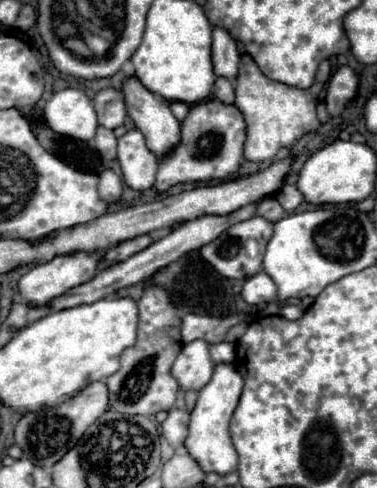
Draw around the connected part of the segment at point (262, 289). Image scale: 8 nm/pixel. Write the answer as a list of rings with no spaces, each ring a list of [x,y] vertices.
[[[259,272],[259,274],[245,280],[241,296],[247,304],[275,302],[277,300],[277,286],[265,272]]]

